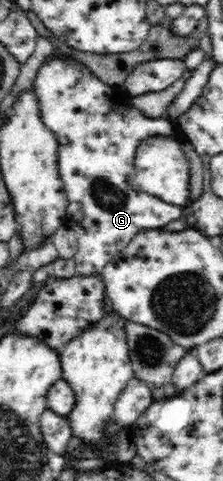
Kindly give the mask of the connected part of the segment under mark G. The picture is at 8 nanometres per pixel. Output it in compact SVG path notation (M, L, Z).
M54 51L52 53L52 57L48 57L48 61L42 61L40 63L40 67L38 67L38 73L33 81L33 89L36 93L36 98L38 98L38 102L40 102L41 109L41 117L43 118L43 122L48 126L48 129L51 129L57 137L59 148L58 148L58 165L59 170L62 176L62 181L64 182L64 189L66 191L66 195L69 201L69 209L66 212L66 217L70 221L74 221L74 223L79 223L76 225L78 229L82 229L83 233L78 231L78 251L73 255L73 258L76 262L76 271L78 274L83 275L92 275L94 273L101 273L102 269L106 267L107 263L110 263L114 256L118 255L127 245L132 241L139 233L143 231L159 229L166 225L166 223L170 223L170 221L176 221L184 215L182 213L182 206L170 204L167 201L162 201L158 197L154 197L145 191L140 189L140 186L137 185L135 181L135 151L138 149L140 142L142 140L146 140L147 137L155 136L155 135L164 135L166 137L178 137L178 129L176 128L176 124L172 122L168 122L166 117L162 118L149 118L146 117L142 111L140 111L134 104L131 104L131 97L127 94L126 89L123 87L112 87L107 83L104 83L99 77L96 77L91 71L89 67L80 63L79 59L72 57L71 55L61 55L57 53L58 51Z

